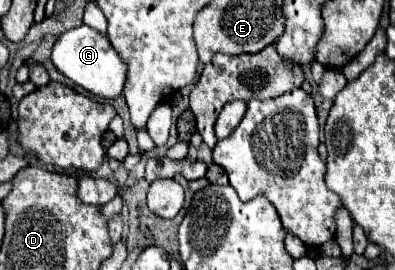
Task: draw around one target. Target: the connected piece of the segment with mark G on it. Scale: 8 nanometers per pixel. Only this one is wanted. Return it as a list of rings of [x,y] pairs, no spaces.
[[[81,25],[77,29],[69,29],[65,31],[57,43],[53,45],[53,65],[73,83],[81,85],[83,89],[91,91],[93,95],[99,97],[107,97],[113,99],[117,95],[123,93],[123,85],[125,85],[125,73],[127,73],[127,65],[123,65],[123,61],[117,57],[115,49],[111,47],[109,39],[93,29],[89,29],[87,25]]]

